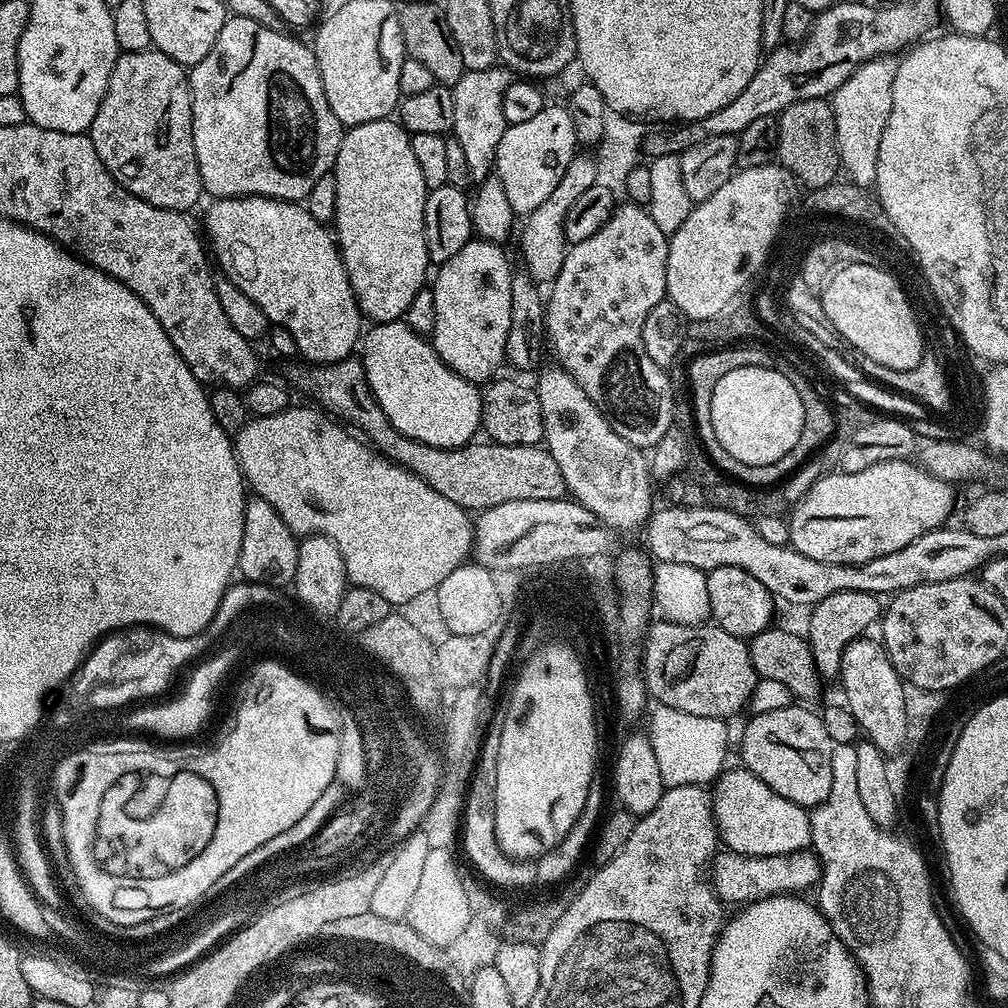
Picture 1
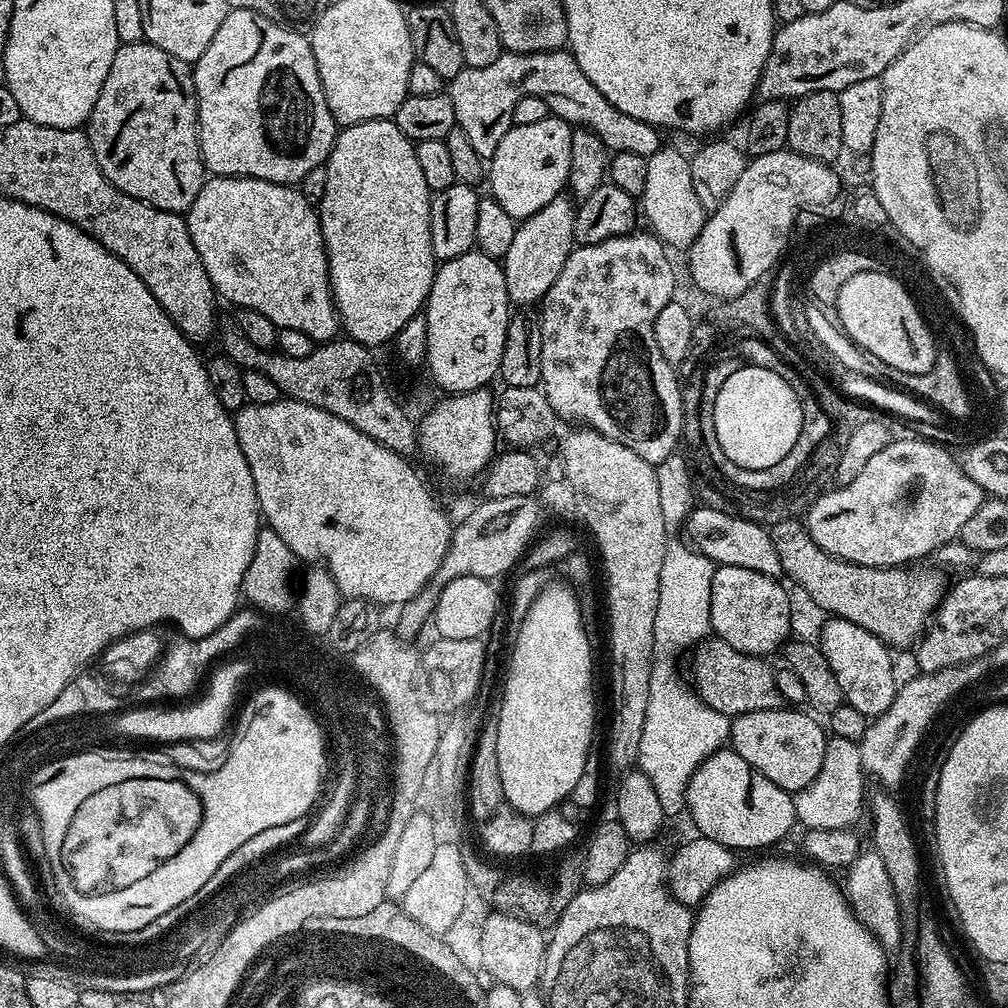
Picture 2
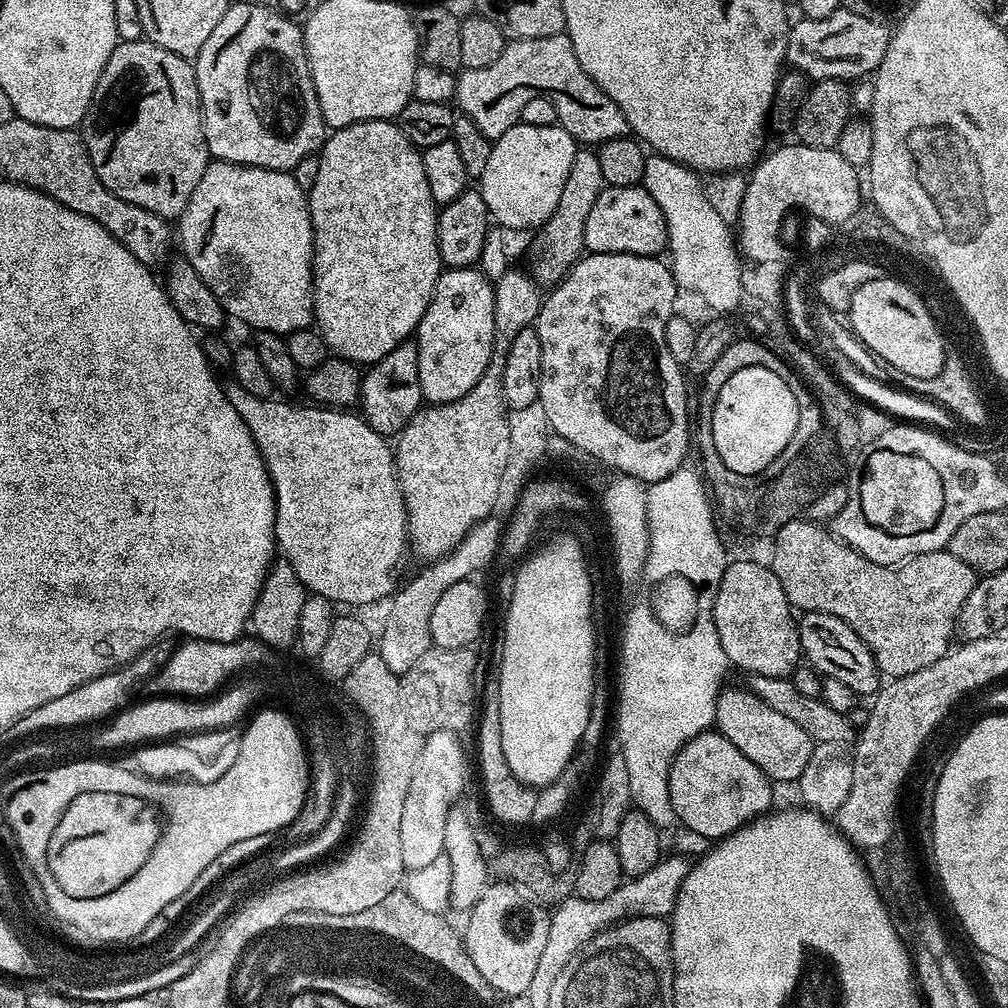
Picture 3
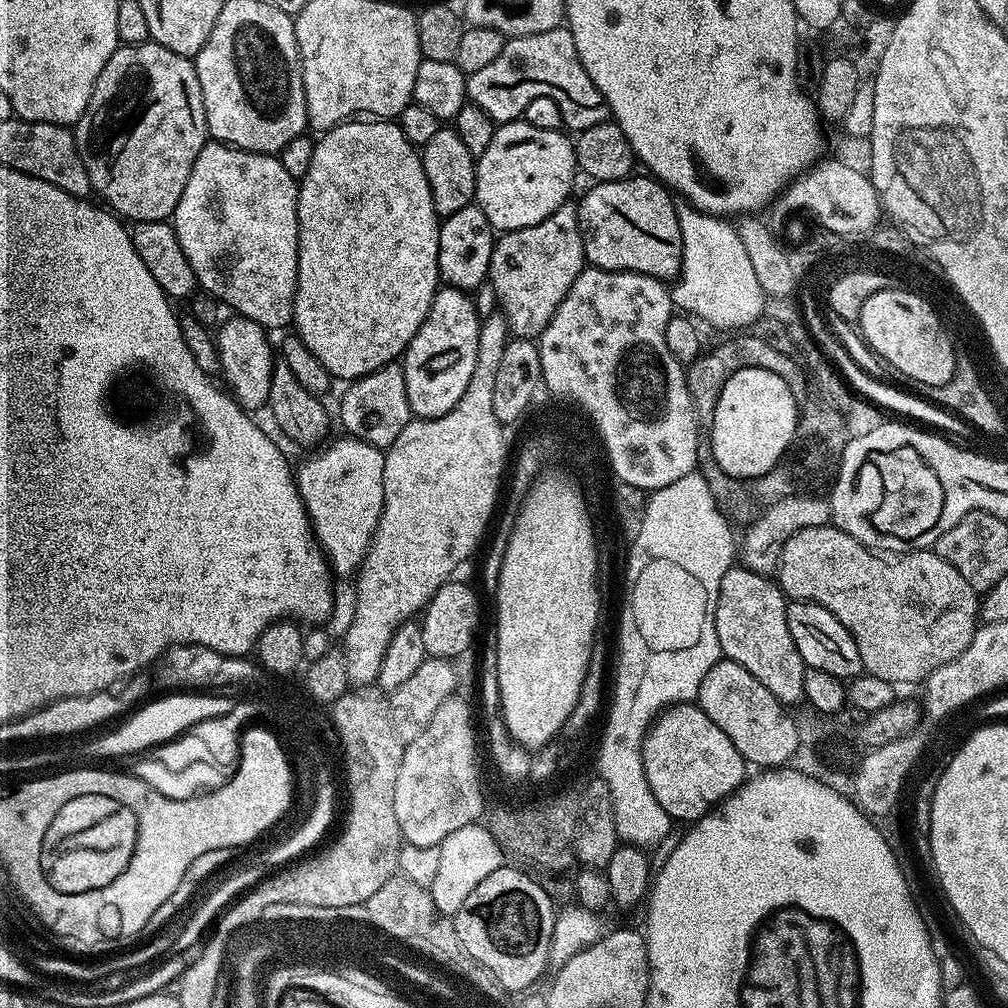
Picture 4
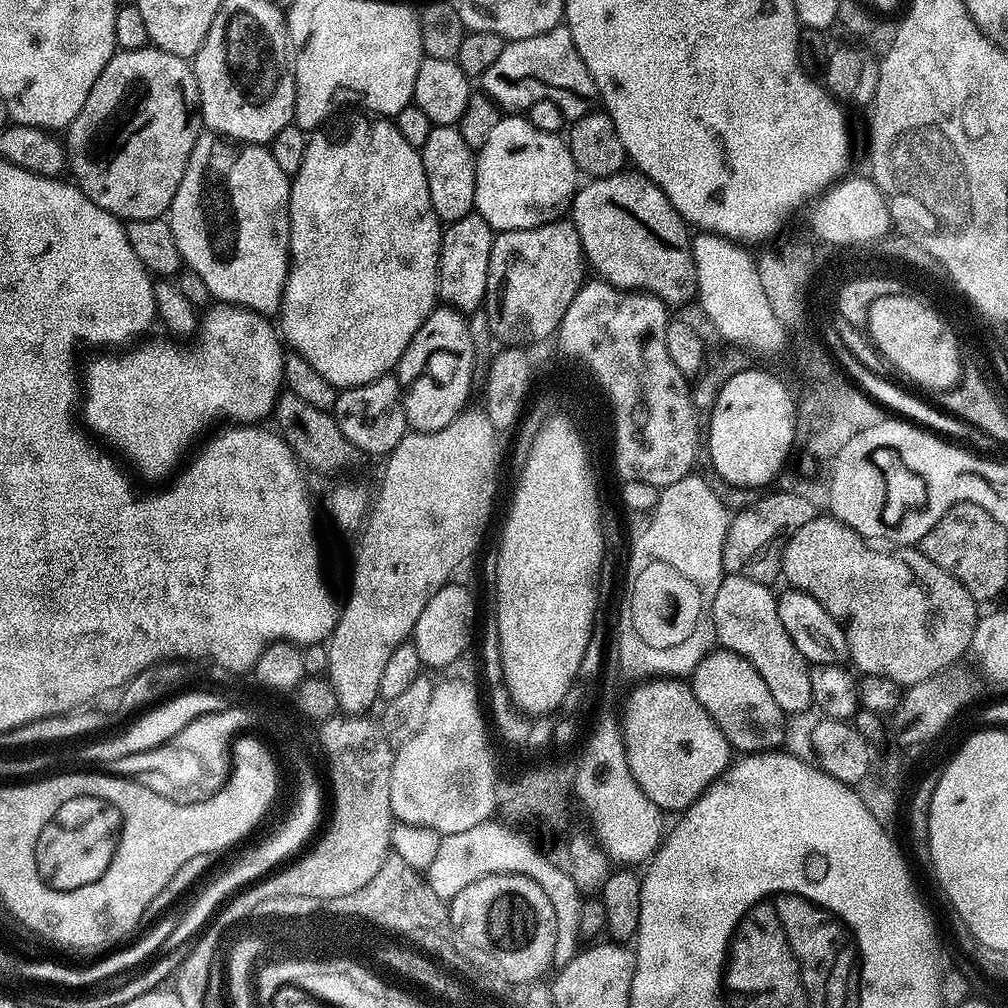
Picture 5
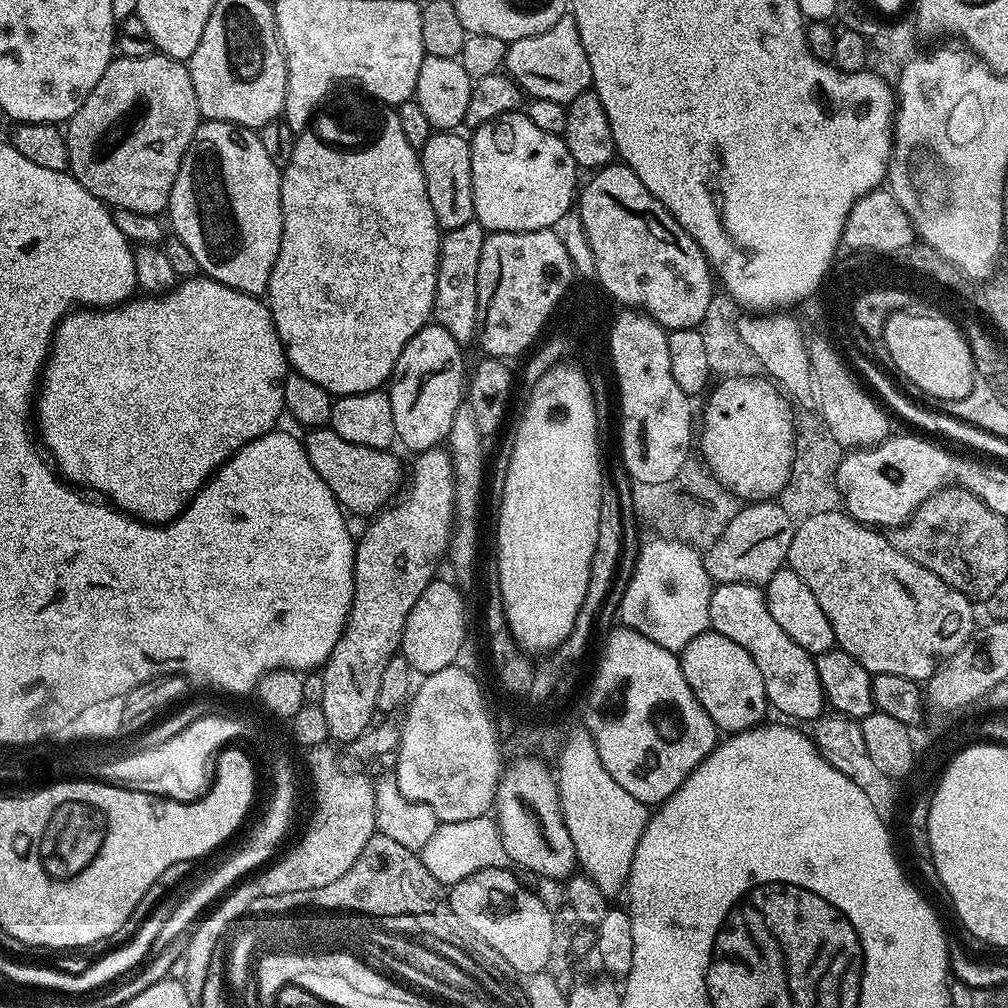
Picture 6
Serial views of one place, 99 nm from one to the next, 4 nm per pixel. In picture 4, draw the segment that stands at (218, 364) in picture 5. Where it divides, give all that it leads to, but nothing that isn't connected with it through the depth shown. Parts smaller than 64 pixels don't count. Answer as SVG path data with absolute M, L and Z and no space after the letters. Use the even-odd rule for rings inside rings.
M209 142L198 154L194 170L190 170L190 178L186 178L186 190L182 190L182 198L178 198L178 206L170 217L178 242L196 275L197 285L221 305L229 304L238 315L248 319L221 323L220 333L217 331L214 336L220 355L220 372L225 380L223 383L230 389L236 403L245 410L263 409L268 403L274 348L268 345L264 328L284 328L292 324L298 282L299 193L297 180L275 155Z

